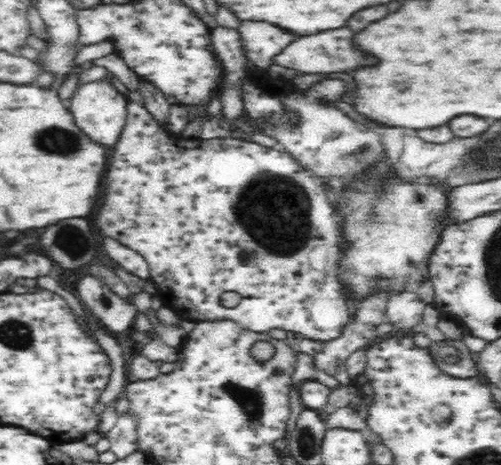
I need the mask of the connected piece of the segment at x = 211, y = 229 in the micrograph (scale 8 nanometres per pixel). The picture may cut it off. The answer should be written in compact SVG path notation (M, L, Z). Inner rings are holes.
M129 101L126 126L109 154L107 172L110 172L106 174L108 198L98 218L98 226L102 228L106 236L120 241L146 259L149 264L149 278L156 284L157 295L162 298L163 305L174 309L184 319L198 320L198 322L238 322L242 328L248 328L252 332L267 333L269 330L278 328L278 330L302 334L302 338L322 342L322 344L338 340L342 336L342 330L348 326L351 317L346 302L342 302L342 294L334 290L334 254L338 254L338 218L334 218L330 200L324 196L318 182L314 180L314 186L312 186L312 180L308 178L309 173L290 153L231 137L204 140L200 137L176 136L164 130L143 105ZM223 292L238 292L242 297L238 306L235 308L222 306Z

